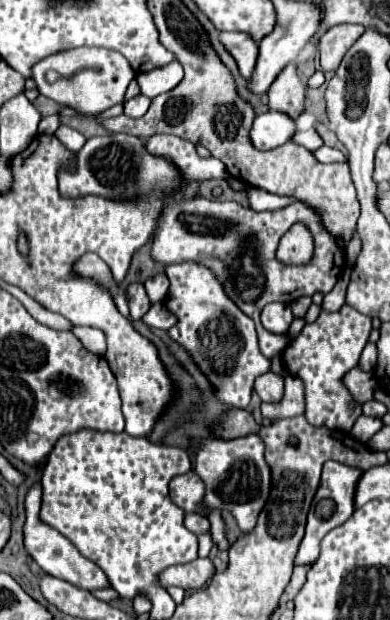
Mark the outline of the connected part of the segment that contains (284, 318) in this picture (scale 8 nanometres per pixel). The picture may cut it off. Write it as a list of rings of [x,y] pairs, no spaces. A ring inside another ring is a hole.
[[[269,304],[269,306],[265,306],[263,314],[261,314],[261,322],[269,332],[289,336],[289,326],[293,322],[293,314],[291,314],[289,304]]]

